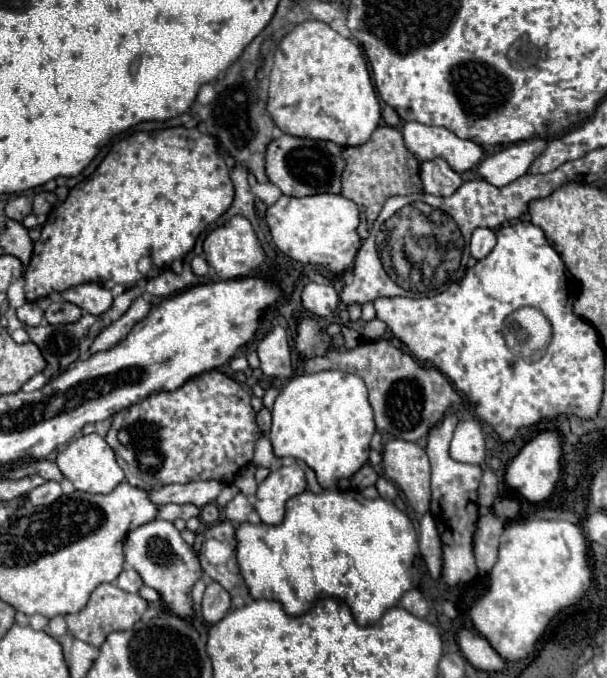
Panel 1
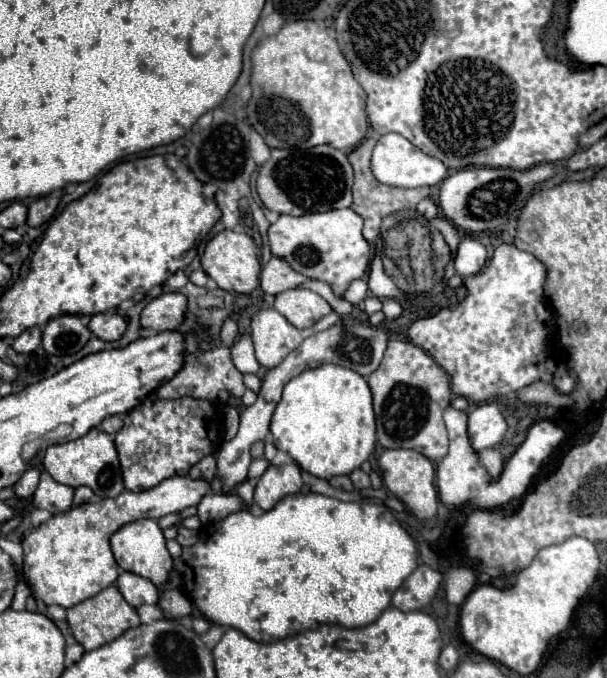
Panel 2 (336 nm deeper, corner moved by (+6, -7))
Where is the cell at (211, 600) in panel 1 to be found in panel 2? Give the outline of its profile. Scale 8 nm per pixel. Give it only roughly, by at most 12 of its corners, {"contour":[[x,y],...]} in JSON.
{"contour":[[177,588],[161,592],[165,618],[183,618],[193,602]]}

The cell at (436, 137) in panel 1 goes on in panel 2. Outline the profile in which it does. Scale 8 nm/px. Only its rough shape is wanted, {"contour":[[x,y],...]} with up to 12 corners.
{"contour":[[383,134],[371,170],[401,188],[435,186],[449,174],[405,136]]}

